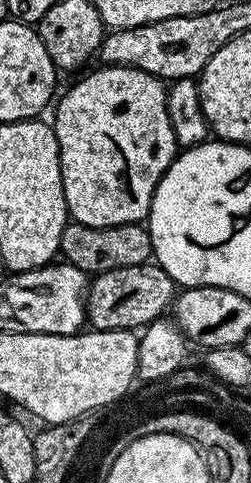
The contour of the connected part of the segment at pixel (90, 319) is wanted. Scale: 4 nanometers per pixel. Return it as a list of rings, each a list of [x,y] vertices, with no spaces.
[[[149,263],[138,267],[114,267],[114,271],[97,273],[88,282],[86,321],[93,330],[140,331],[158,321],[173,308],[178,286],[160,265]]]

